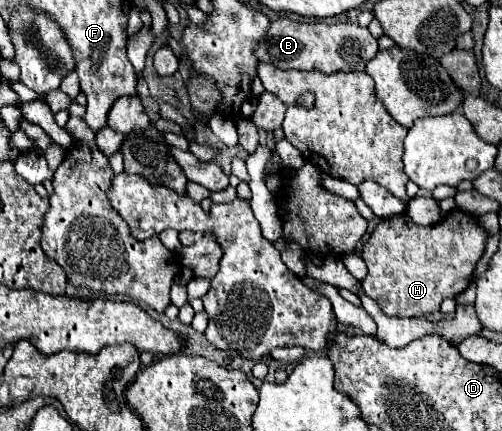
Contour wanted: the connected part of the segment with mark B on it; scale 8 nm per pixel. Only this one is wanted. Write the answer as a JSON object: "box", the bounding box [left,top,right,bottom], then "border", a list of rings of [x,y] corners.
{"box":[254,17,378,75],"border":[[[286,17],[270,21],[270,29],[264,41],[256,47],[254,55],[262,63],[272,63],[278,69],[318,69],[326,75],[338,71],[364,71],[366,63],[378,53],[378,43],[368,29],[352,25],[344,37],[344,23],[300,23]]]}

